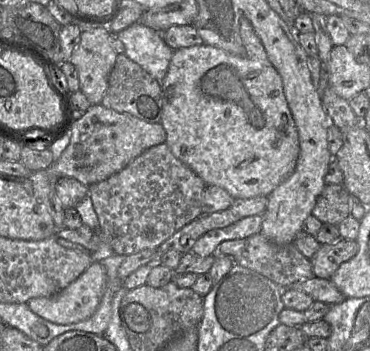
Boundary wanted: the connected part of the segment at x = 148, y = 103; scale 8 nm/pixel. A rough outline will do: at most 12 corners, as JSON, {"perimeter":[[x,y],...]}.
{"perimeter":[[118,54],[101,105],[148,123],[162,118],[162,86]]}

